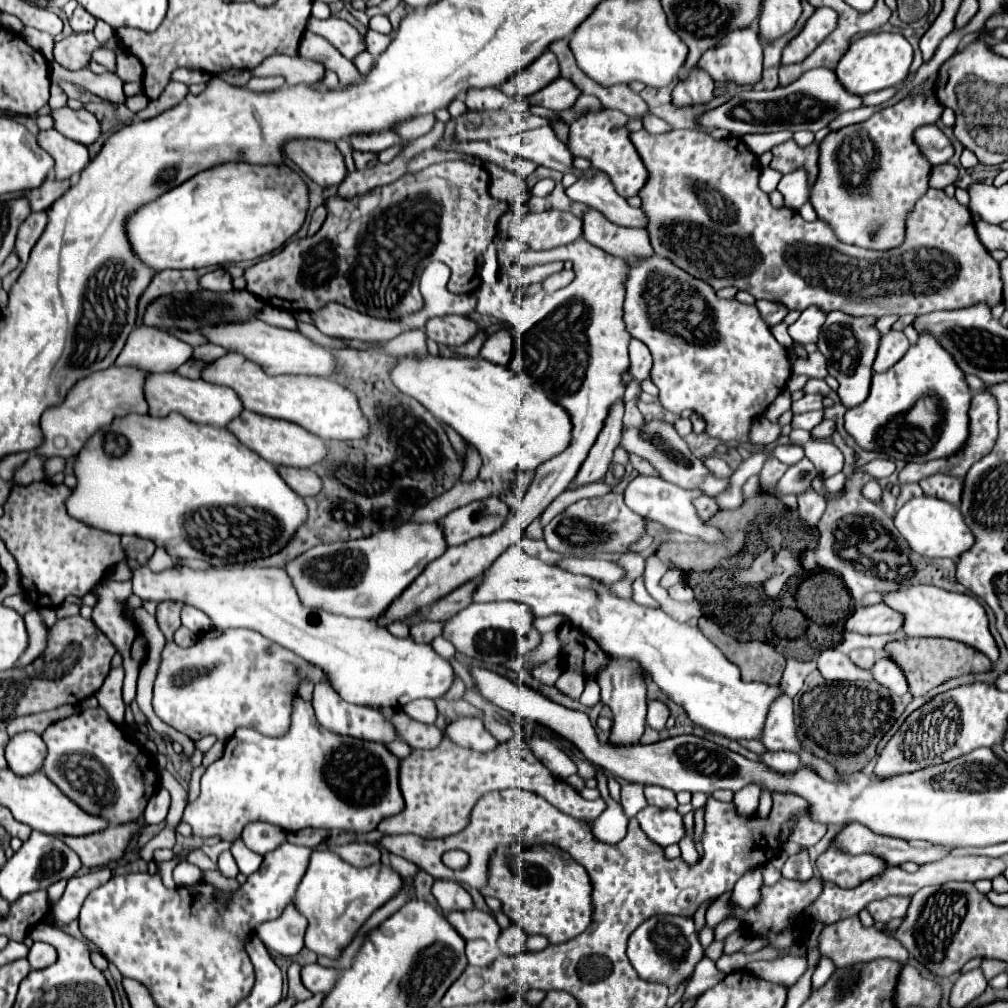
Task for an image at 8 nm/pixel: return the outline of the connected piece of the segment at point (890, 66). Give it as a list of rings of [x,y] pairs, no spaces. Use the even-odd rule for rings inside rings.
[[[868,33],[856,39],[844,53],[844,57],[838,61],[836,75],[840,83],[844,83],[844,87],[848,87],[852,93],[866,95],[902,83],[910,71],[912,55],[912,45],[902,33]]]

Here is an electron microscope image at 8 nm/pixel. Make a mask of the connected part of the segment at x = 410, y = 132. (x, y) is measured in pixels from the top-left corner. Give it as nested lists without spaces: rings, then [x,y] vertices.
[[[422,115],[420,119],[410,119],[408,123],[404,123],[404,127],[398,127],[396,133],[404,135],[406,139],[418,139],[418,137],[426,135],[428,131],[432,131],[434,123],[436,123],[434,115]]]

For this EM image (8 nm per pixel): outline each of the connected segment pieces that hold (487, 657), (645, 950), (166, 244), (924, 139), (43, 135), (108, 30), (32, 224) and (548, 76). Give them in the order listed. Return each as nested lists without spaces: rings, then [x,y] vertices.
[[[516,601],[472,603],[446,621],[444,637],[450,639],[462,655],[484,663],[508,663],[542,643],[542,633],[534,627],[534,613],[528,605]]]
[[[654,915],[642,927],[638,927],[628,939],[628,959],[636,969],[638,977],[648,983],[660,983],[666,987],[680,987],[694,967],[702,961],[704,947],[698,941],[696,925],[692,919],[676,915]]]
[[[226,163],[202,171],[158,199],[138,207],[126,219],[132,253],[154,273],[164,269],[200,269],[258,259],[282,247],[304,223],[308,187],[288,165],[260,167]]]
[[[936,125],[920,127],[920,131],[916,131],[916,143],[932,165],[946,163],[954,155],[954,147],[950,139]]]
[[[56,129],[40,131],[38,139],[40,139],[40,145],[56,161],[56,169],[54,169],[56,180],[62,181],[68,179],[70,183],[78,181],[80,171],[90,163],[88,149],[84,145],[80,145],[80,143],[64,137]]]
[[[98,21],[96,27],[94,27],[94,35],[100,43],[105,43],[115,34],[115,31],[104,21]]]
[[[30,213],[28,219],[20,225],[20,231],[18,231],[18,237],[16,237],[16,255],[20,257],[20,263],[26,265],[28,263],[28,255],[32,251],[32,247],[36,245],[36,241],[40,239],[40,235],[44,233],[46,229],[46,213]]]
[[[542,53],[532,65],[524,71],[518,71],[514,79],[508,79],[499,89],[508,97],[522,95],[527,97],[538,93],[542,87],[552,83],[560,75],[560,65],[554,53]]]

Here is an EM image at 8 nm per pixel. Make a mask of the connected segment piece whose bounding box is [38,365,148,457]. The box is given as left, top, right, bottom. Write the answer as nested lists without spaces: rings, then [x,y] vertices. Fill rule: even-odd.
[[[108,367],[108,371],[100,371],[96,375],[88,375],[84,383],[76,385],[72,389],[72,395],[64,399],[56,411],[46,411],[42,415],[42,431],[44,431],[44,445],[38,449],[42,455],[54,455],[54,457],[76,457],[80,449],[86,447],[88,439],[112,425],[114,419],[126,417],[130,413],[146,415],[148,403],[144,399],[144,383],[148,379],[148,371],[142,371],[138,367]]]

